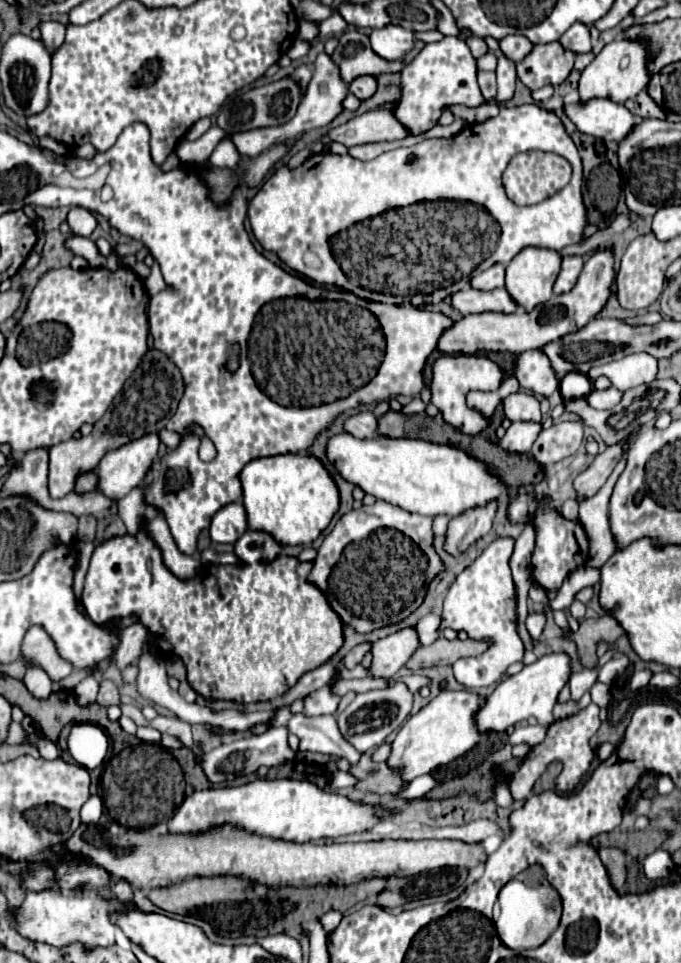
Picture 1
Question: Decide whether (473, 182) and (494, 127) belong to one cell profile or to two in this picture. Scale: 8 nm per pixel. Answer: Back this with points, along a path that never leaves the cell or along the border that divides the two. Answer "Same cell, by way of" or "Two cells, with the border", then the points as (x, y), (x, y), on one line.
Same cell, by way of (485, 155)

